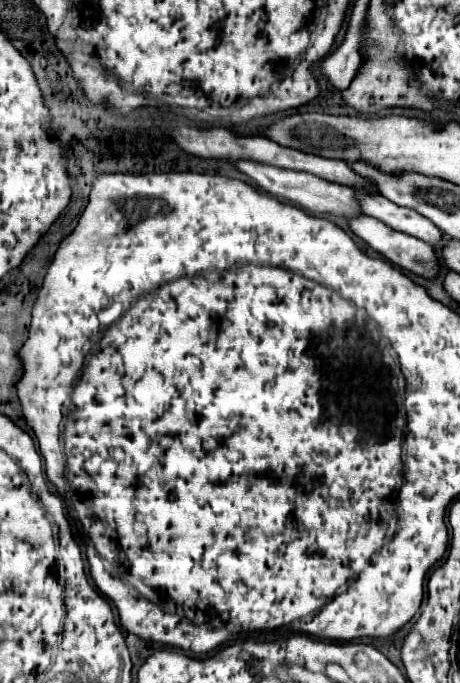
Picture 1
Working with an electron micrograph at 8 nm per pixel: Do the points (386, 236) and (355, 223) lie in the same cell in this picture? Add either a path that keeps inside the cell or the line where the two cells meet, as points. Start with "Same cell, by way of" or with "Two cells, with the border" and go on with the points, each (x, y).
Same cell, by way of (371, 230)

